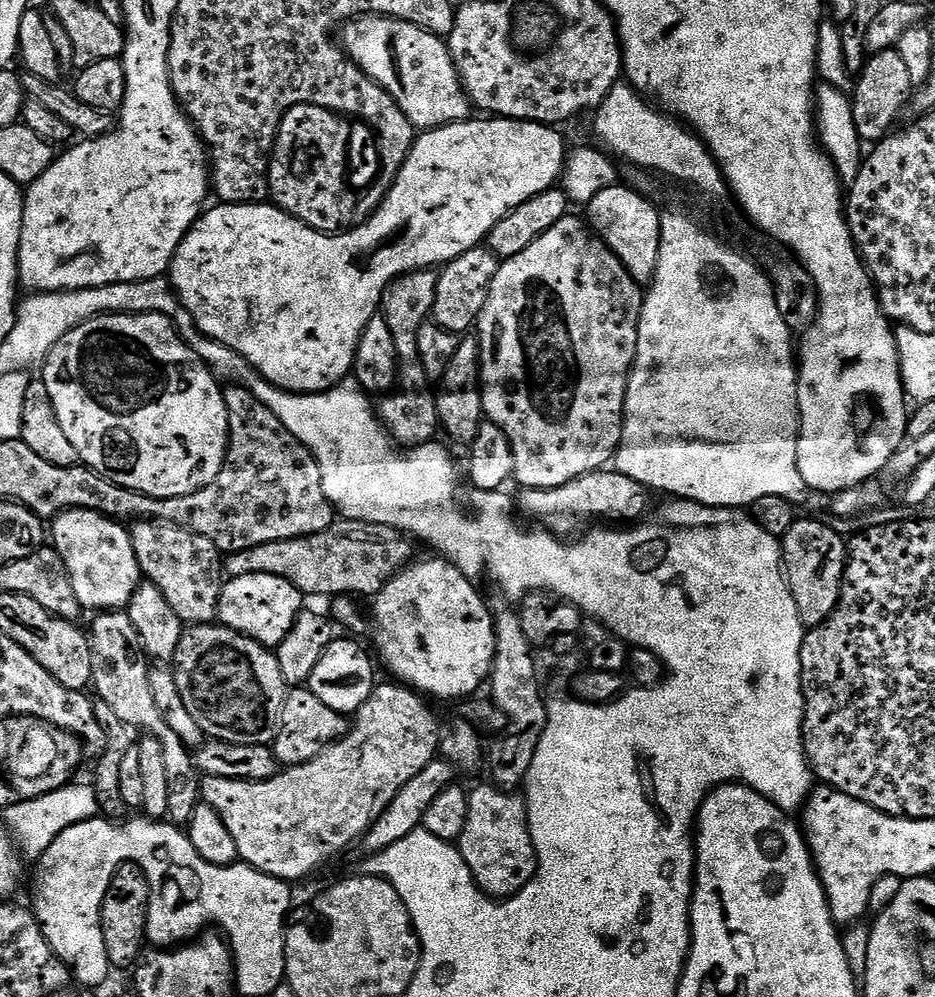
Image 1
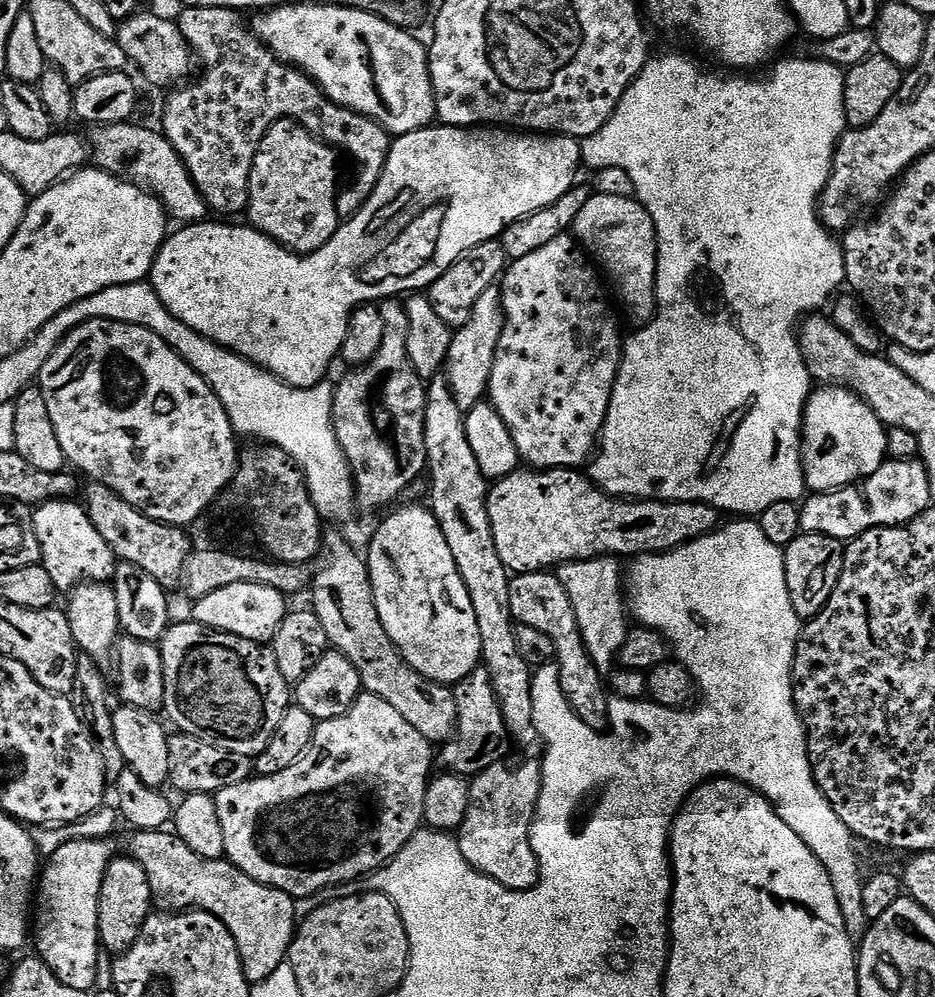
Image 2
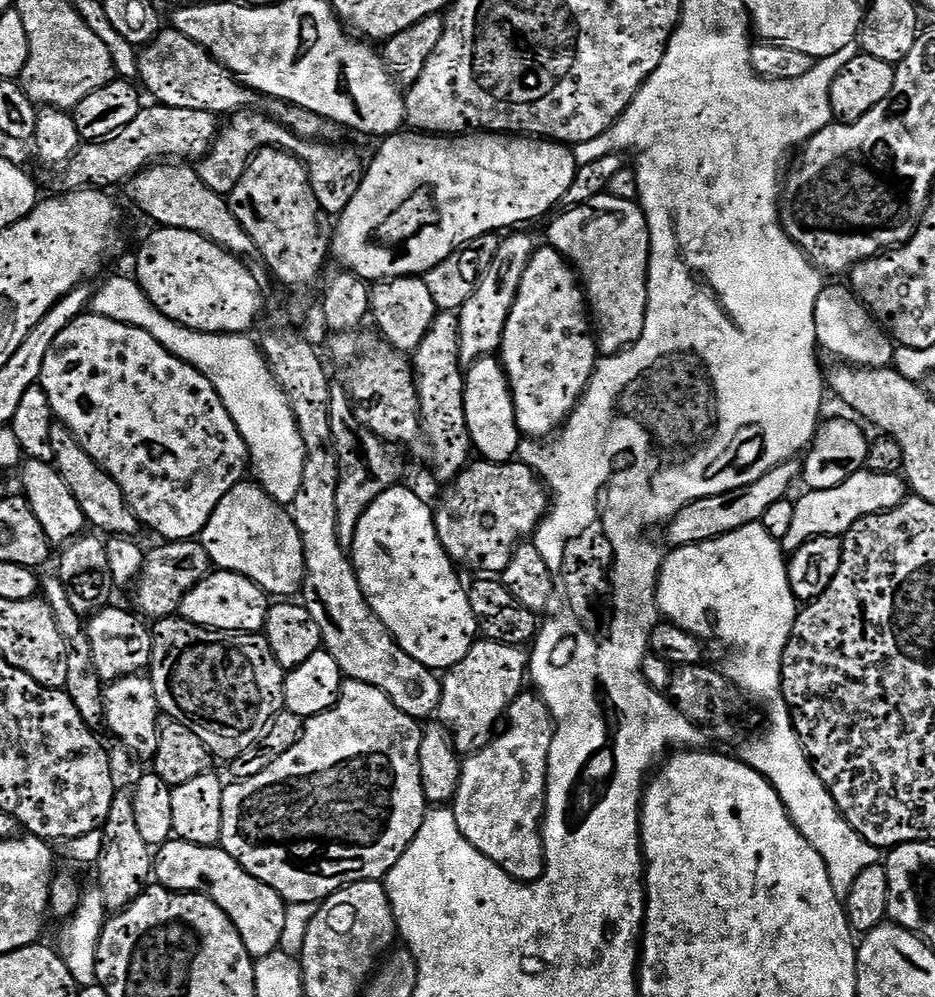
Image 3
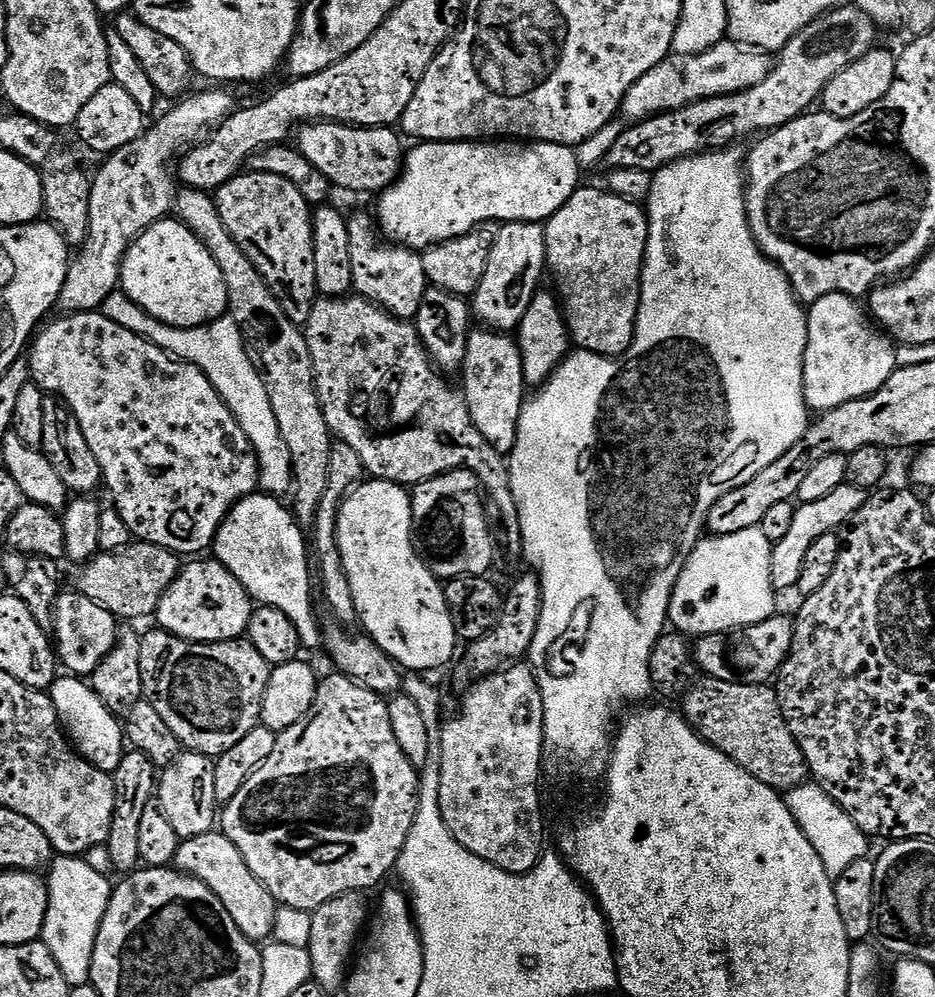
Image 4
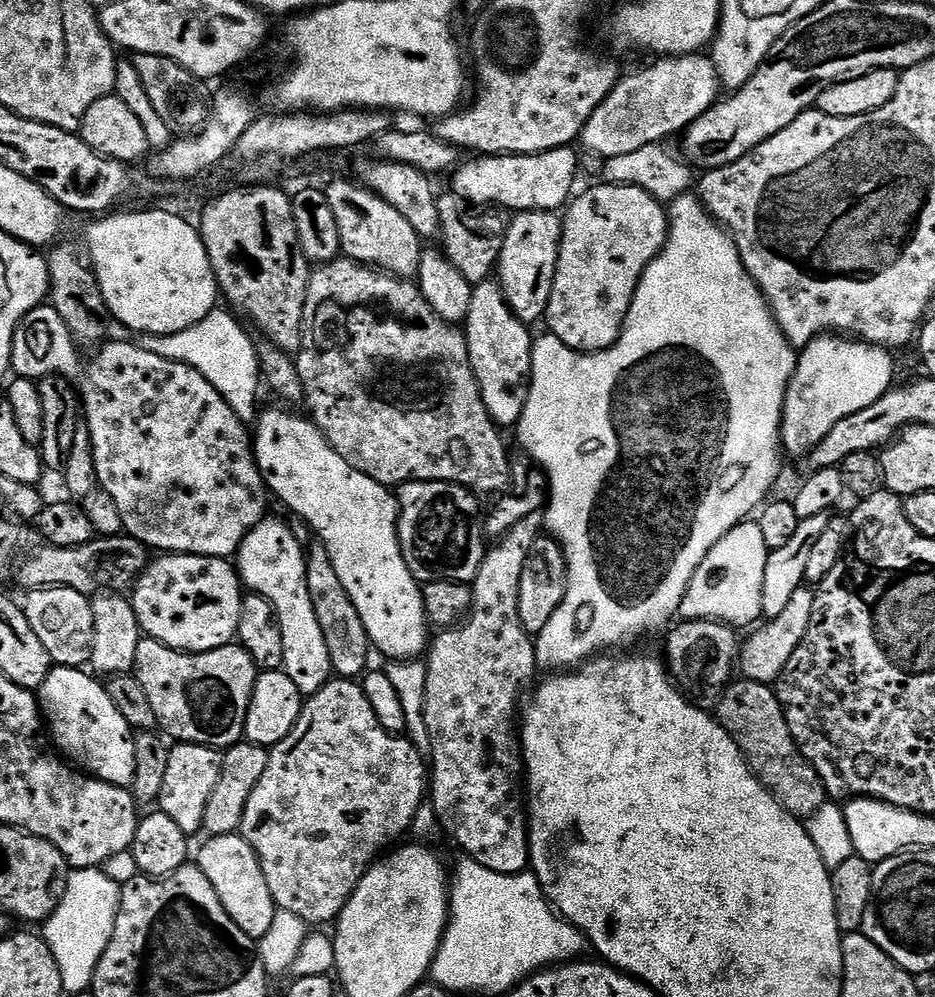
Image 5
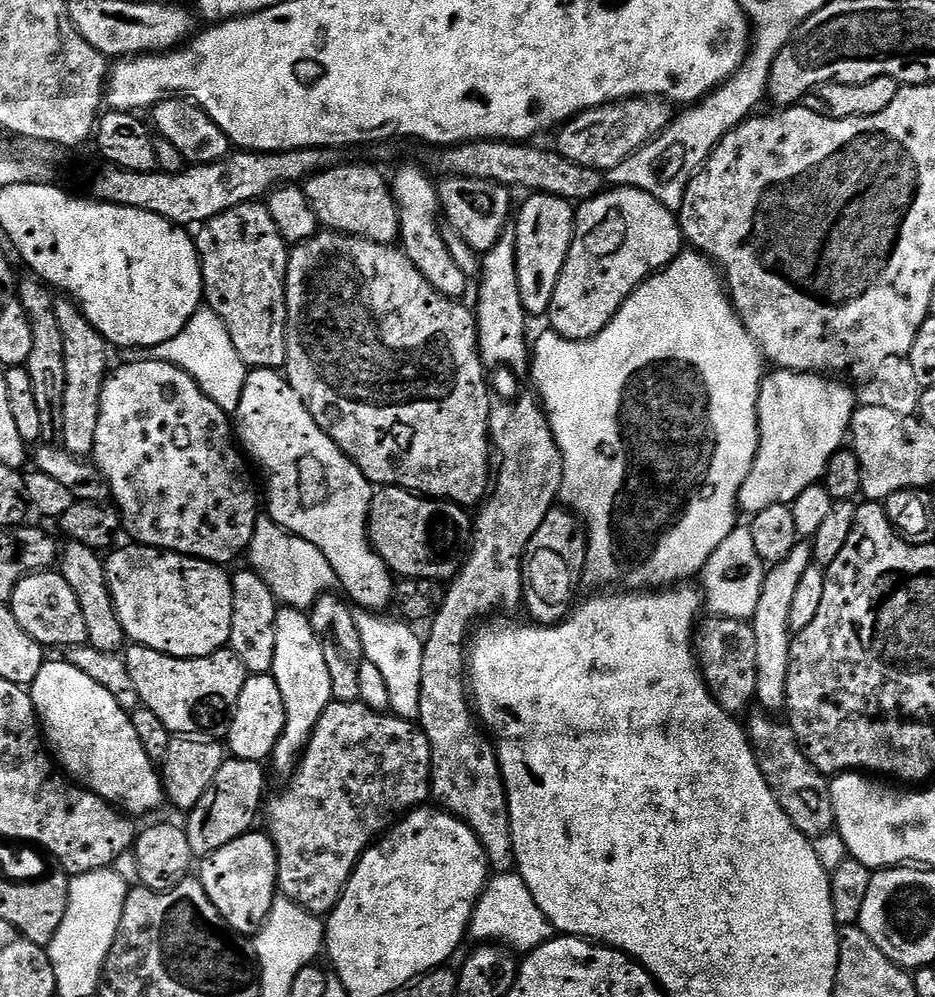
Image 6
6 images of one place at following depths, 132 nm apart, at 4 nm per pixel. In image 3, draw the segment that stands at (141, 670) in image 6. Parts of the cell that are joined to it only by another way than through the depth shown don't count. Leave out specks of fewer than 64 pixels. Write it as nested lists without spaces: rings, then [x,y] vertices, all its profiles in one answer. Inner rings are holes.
[[[169,618],[167,620],[157,620],[151,625],[152,629],[152,663],[150,665],[150,679],[156,691],[156,701],[160,703],[161,713],[169,720],[179,720],[188,725],[192,731],[202,738],[202,742],[212,753],[213,757],[220,756],[225,762],[235,760],[238,754],[242,754],[250,746],[257,744],[268,727],[271,726],[273,718],[278,713],[285,711],[284,706],[284,678],[286,669],[277,662],[274,654],[270,650],[270,642],[262,634],[250,632],[216,632],[212,628],[203,628],[197,624],[191,624],[183,618]]]

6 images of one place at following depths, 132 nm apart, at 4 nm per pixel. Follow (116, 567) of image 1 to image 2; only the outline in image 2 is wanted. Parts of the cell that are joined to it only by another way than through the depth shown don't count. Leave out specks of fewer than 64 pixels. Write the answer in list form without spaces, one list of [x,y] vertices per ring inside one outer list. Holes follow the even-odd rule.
[[[72,498],[46,500],[35,505],[32,521],[40,543],[40,560],[50,574],[57,593],[71,593],[77,584],[84,581],[108,582],[115,577],[118,557],[98,526],[94,526],[88,517],[88,509],[83,503]]]

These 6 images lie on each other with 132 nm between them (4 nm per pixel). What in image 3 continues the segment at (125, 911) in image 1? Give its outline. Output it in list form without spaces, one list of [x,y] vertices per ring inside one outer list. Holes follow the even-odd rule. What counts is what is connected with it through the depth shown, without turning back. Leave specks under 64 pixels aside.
[[[117,791],[114,802],[110,802],[110,814],[103,826],[104,845],[102,858],[94,865],[95,883],[104,899],[105,909],[115,914],[129,908],[145,887],[154,880],[154,850],[142,838],[136,821],[136,798],[131,791]]]

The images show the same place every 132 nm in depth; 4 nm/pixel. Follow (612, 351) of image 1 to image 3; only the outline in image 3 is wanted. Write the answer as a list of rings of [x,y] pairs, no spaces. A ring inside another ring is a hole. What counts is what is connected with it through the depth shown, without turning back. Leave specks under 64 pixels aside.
[[[543,247],[533,251],[530,266],[526,266],[526,274],[522,274],[522,286],[518,286],[499,351],[512,384],[516,421],[521,433],[528,438],[551,437],[568,423],[569,416],[578,407],[596,372],[598,359],[598,345],[590,331],[590,309],[578,273],[558,250]]]

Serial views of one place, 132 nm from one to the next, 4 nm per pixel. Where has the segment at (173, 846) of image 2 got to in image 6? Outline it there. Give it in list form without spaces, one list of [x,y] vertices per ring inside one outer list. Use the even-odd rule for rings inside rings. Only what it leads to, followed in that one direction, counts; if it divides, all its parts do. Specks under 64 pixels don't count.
[[[253,830],[234,838],[214,854],[203,857],[198,864],[198,879],[206,890],[210,902],[218,906],[218,914],[238,934],[255,937],[266,922],[272,904],[278,898],[278,854],[267,831]]]

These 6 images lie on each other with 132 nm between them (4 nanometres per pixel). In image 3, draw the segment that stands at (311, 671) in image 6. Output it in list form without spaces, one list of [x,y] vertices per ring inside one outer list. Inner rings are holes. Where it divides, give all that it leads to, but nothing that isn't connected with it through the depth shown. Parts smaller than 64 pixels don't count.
[[[241,482],[236,484],[218,502],[210,522],[200,532],[198,537],[199,544],[206,550],[206,554],[212,559],[213,565],[221,572],[233,572],[239,576],[244,576],[248,580],[253,580],[272,598],[292,598],[304,587],[304,547],[302,538],[294,526],[291,515],[276,501],[264,493],[264,489],[259,483]]]

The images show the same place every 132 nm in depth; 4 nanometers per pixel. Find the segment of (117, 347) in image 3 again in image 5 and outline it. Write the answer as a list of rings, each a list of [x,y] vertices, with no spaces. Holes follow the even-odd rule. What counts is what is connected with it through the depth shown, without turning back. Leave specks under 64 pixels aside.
[[[45,302],[39,308],[30,310],[30,314],[21,318],[14,330],[11,371],[16,372],[17,377],[37,382],[44,376],[50,375],[65,376],[67,380],[78,381],[78,400],[82,405],[83,423],[87,424],[88,433],[92,439],[96,479],[103,492],[110,494],[110,498],[114,498],[114,502],[118,506],[118,514],[122,514],[124,532],[127,535],[133,536],[135,540],[139,540],[141,544],[149,549],[161,548],[159,551],[164,554],[235,557],[236,552],[240,549],[241,542],[246,538],[246,534],[252,529],[253,524],[265,519],[267,512],[264,511],[268,508],[268,500],[270,501],[266,478],[260,473],[260,467],[256,464],[254,440],[250,435],[249,425],[240,420],[238,414],[234,414],[234,410],[230,410],[226,398],[222,398],[222,394],[218,394],[218,390],[214,390],[214,386],[210,386],[210,382],[206,382],[206,378],[202,378],[202,374],[198,374],[198,370],[194,370],[190,365],[179,364],[177,360],[162,358],[158,354],[140,347],[139,343],[136,342],[127,344],[124,340],[111,340],[109,339],[95,353],[97,356],[85,366],[84,373],[80,376],[81,349],[78,347],[75,338],[70,334],[66,322],[62,322],[58,310],[54,310],[51,303]]]

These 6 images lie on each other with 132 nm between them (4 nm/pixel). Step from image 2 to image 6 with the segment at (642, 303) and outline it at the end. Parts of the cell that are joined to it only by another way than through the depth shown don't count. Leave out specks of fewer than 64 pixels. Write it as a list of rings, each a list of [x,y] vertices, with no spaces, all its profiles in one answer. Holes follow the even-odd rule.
[[[612,186],[583,201],[576,208],[576,232],[572,236],[570,254],[562,266],[558,286],[554,286],[552,305],[546,313],[546,320],[552,323],[549,324],[551,331],[567,340],[594,338],[618,314],[636,287],[675,260],[681,251],[682,233],[677,213],[662,206],[658,198],[637,188]]]

